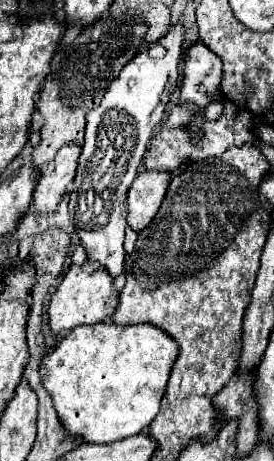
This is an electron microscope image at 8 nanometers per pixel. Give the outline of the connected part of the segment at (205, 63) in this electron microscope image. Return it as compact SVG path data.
M197 41L183 53L183 77L181 77L181 89L179 89L179 105L193 103L197 105L195 115L185 125L187 131L199 133L205 123L205 107L213 103L213 99L221 97L221 81L223 81L223 61L219 55L213 55L213 51L203 43Z

